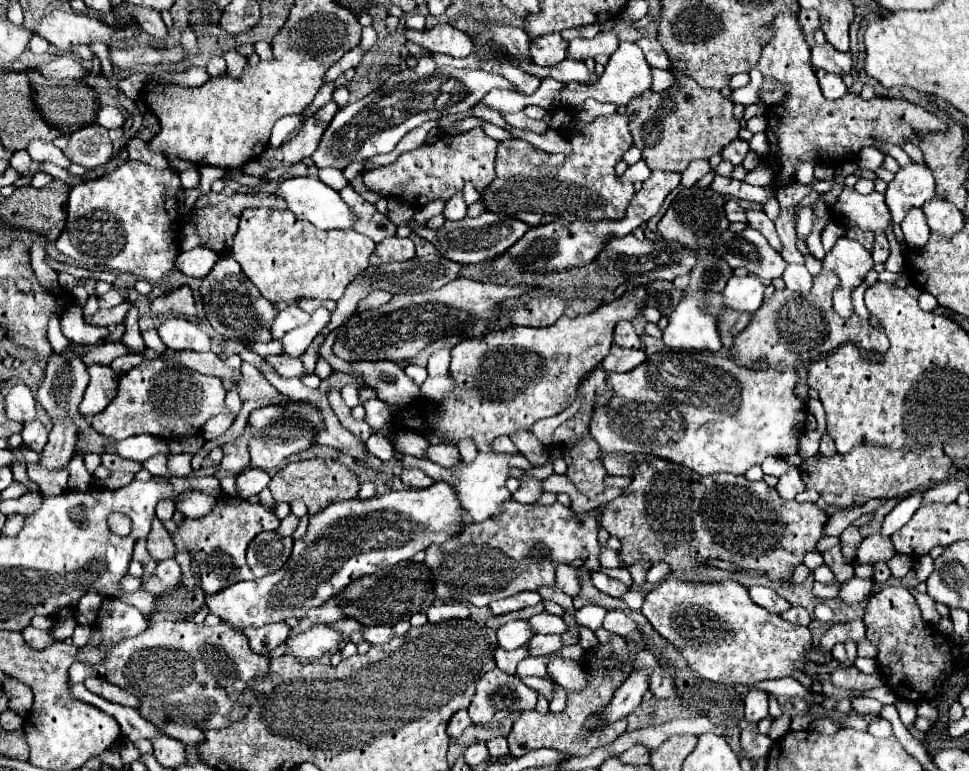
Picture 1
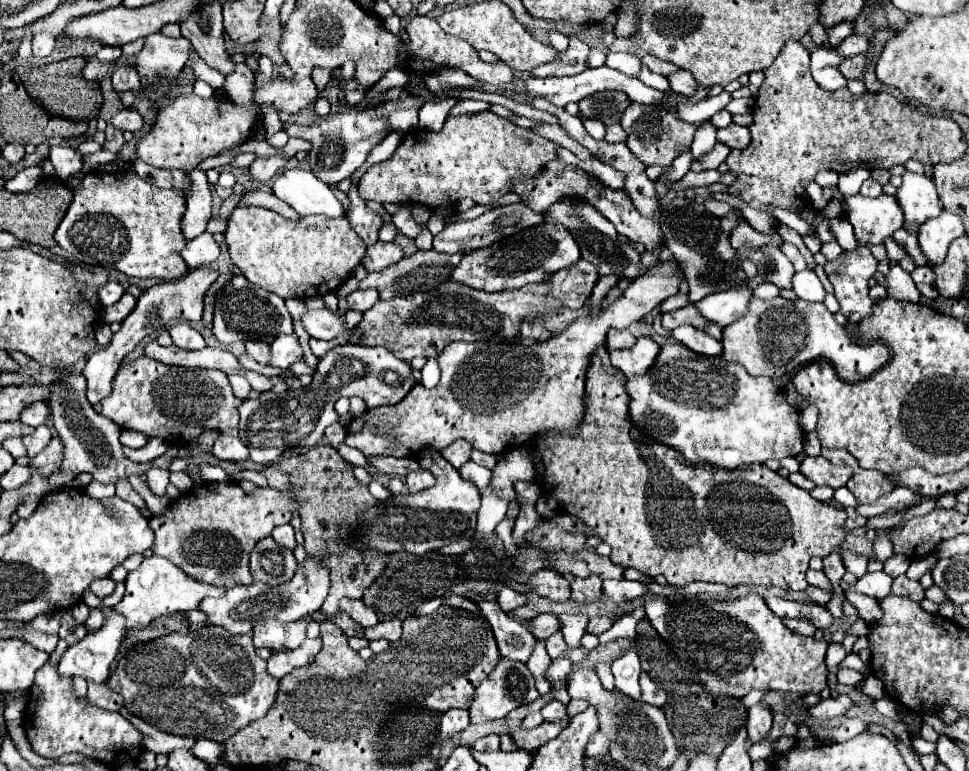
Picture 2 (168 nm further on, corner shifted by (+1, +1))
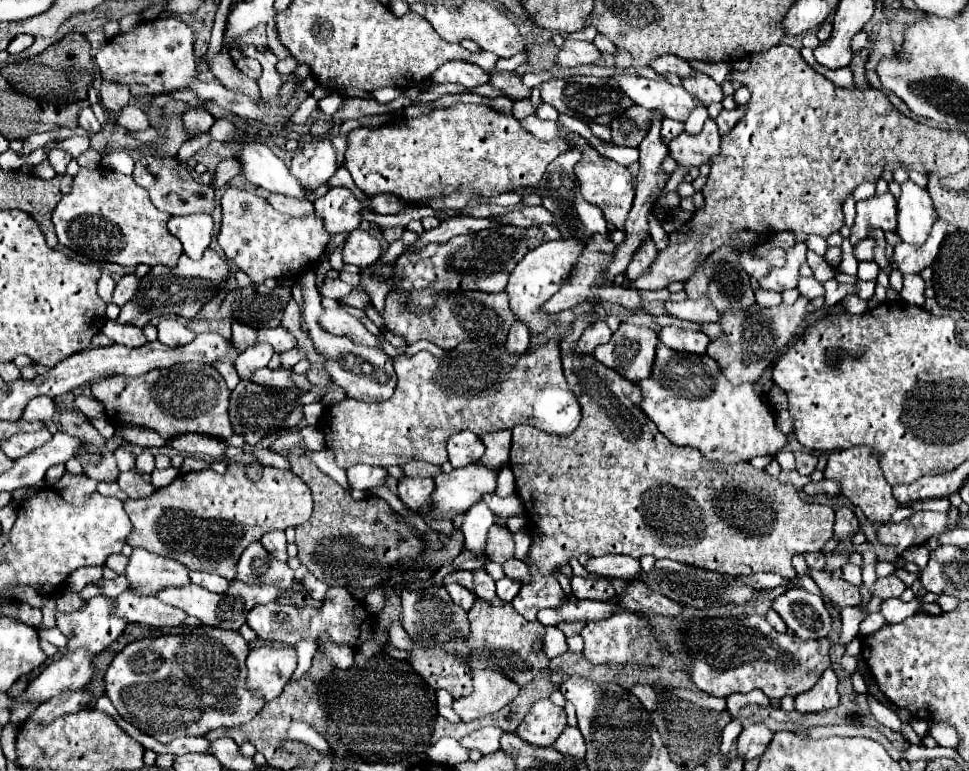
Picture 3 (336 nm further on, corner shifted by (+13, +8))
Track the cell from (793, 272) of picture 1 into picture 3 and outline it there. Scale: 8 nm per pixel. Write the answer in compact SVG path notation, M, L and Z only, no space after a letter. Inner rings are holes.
M799 277L797 281L797 291L809 299L815 299L815 297L821 297L825 293L823 285L815 279L815 277Z

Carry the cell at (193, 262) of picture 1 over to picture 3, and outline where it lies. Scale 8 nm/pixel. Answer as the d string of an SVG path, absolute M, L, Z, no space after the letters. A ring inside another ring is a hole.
M211 215L171 217L167 227L171 235L175 235L181 241L183 253L191 259L199 259L211 243L211 229L213 229Z

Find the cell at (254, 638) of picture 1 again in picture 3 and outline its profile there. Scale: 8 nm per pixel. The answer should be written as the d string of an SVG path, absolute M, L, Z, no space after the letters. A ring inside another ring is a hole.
M331 587L321 609L291 607L291 605L279 605L279 603L257 605L255 609L249 611L247 625L257 633L257 637L267 639L267 641L287 643L287 645L297 645L305 637L317 639L317 635L321 631L327 631L333 643L359 647L363 641L371 639L371 635L373 635L373 631L371 631L373 617L363 607L363 603L359 603L357 599L353 599L349 595L349 591L345 587Z

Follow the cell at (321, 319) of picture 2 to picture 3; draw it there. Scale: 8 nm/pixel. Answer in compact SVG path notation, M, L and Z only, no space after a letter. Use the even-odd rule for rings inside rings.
M343 307L339 309L325 309L319 317L319 325L333 333L333 335L343 335L349 337L353 343L359 345L371 345L371 347L379 347L377 339L363 327L363 323L353 317L351 313L347 313Z

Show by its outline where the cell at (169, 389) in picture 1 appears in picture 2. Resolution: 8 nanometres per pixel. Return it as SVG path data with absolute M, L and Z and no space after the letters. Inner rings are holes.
M141 356L117 372L111 394L101 402L101 414L121 428L137 430L147 438L159 436L167 442L177 442L177 446L185 446L209 430L237 436L239 406L241 400L233 394L221 370L167 366Z

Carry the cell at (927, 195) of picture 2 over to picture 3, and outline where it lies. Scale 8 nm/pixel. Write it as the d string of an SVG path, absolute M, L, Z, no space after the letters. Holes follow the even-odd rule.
M911 179L901 183L901 195L897 199L897 211L899 211L897 235L903 241L913 243L913 245L925 243L925 239L929 237L931 225L937 217L927 189L919 187Z

